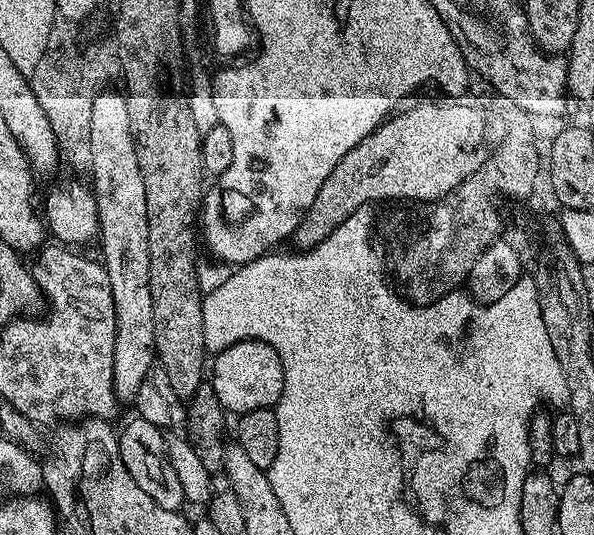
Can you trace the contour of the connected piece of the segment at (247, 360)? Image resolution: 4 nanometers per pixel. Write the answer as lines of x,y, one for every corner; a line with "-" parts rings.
245,338
243,342
215,353
208,374
214,377
209,379
208,385
216,392
216,400
220,400
223,410
234,416
277,407
284,392
284,368
280,356
271,346
255,338

